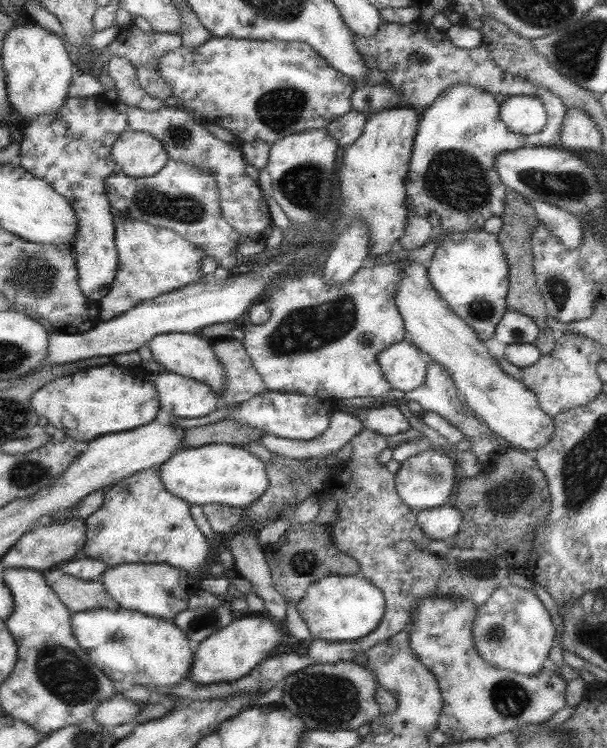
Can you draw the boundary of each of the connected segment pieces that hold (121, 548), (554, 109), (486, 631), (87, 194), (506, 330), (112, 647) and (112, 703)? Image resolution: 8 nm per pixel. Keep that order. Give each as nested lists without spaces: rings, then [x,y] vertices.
[[[155,466],[123,478],[103,492],[99,510],[85,518],[83,552],[87,558],[107,568],[125,564],[165,564],[175,570],[185,570],[185,574],[197,574],[209,554],[209,540],[197,530],[191,518],[191,504],[163,488],[159,466]]]
[[[537,88],[537,98],[543,102],[543,110],[547,114],[547,122],[537,134],[525,136],[525,148],[553,148],[561,138],[561,124],[565,118],[565,104],[559,96],[549,94],[545,88]]]
[[[511,584],[493,590],[487,602],[477,608],[471,628],[473,648],[487,666],[497,668],[499,672],[513,672],[527,678],[537,676],[543,670],[549,648],[555,646],[553,636],[555,628],[551,624],[551,616],[537,600],[535,592]]]
[[[67,98],[61,108],[51,114],[43,114],[31,118],[23,128],[23,140],[19,142],[19,156],[15,160],[17,166],[25,168],[35,178],[41,178],[45,184],[53,188],[59,196],[63,196],[69,206],[73,206],[77,220],[77,234],[73,238],[71,248],[75,250],[75,266],[77,266],[77,284],[81,294],[99,302],[111,288],[111,282],[117,272],[117,248],[115,248],[115,224],[113,224],[113,208],[105,196],[105,178],[117,172],[117,164],[111,158],[111,146],[117,142],[119,134],[127,130],[127,118],[115,110],[115,106],[99,106],[95,98]]]
[[[507,310],[503,314],[503,320],[495,326],[495,340],[499,340],[503,346],[513,344],[533,344],[539,336],[537,326],[533,324],[533,318],[519,314],[515,310]]]
[[[87,610],[71,614],[71,630],[89,662],[113,682],[163,690],[189,678],[195,652],[185,632],[171,620],[151,618],[135,610]]]
[[[113,694],[109,700],[101,702],[93,714],[91,714],[91,720],[95,720],[99,726],[107,728],[107,730],[113,730],[115,726],[119,724],[125,724],[127,720],[135,718],[139,714],[143,706],[141,704],[135,704],[123,696],[117,696]]]

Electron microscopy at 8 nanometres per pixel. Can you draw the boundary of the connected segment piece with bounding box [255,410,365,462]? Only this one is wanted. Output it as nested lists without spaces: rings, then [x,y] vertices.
[[[341,410],[341,412],[329,414],[329,426],[317,438],[295,442],[295,440],[285,440],[285,438],[275,438],[275,436],[263,434],[255,442],[261,444],[267,452],[281,456],[281,458],[299,460],[299,462],[305,458],[321,460],[323,456],[335,454],[337,450],[341,450],[345,442],[349,442],[353,436],[357,436],[363,430],[365,430],[365,426],[361,426],[361,422],[351,412]]]

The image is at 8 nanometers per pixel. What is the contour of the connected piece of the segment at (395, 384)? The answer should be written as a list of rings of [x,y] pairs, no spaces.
[[[405,340],[387,346],[387,350],[377,356],[377,362],[391,388],[401,390],[403,394],[417,390],[417,386],[425,382],[427,358],[419,352],[419,348]]]

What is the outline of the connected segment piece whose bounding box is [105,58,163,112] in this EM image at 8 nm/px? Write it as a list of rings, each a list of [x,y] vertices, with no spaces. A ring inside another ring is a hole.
[[[111,58],[105,64],[105,76],[109,76],[113,80],[113,92],[115,92],[119,104],[139,108],[139,110],[145,110],[145,112],[155,112],[155,110],[163,108],[161,102],[147,96],[139,88],[133,66],[129,62],[125,62],[123,58]]]

